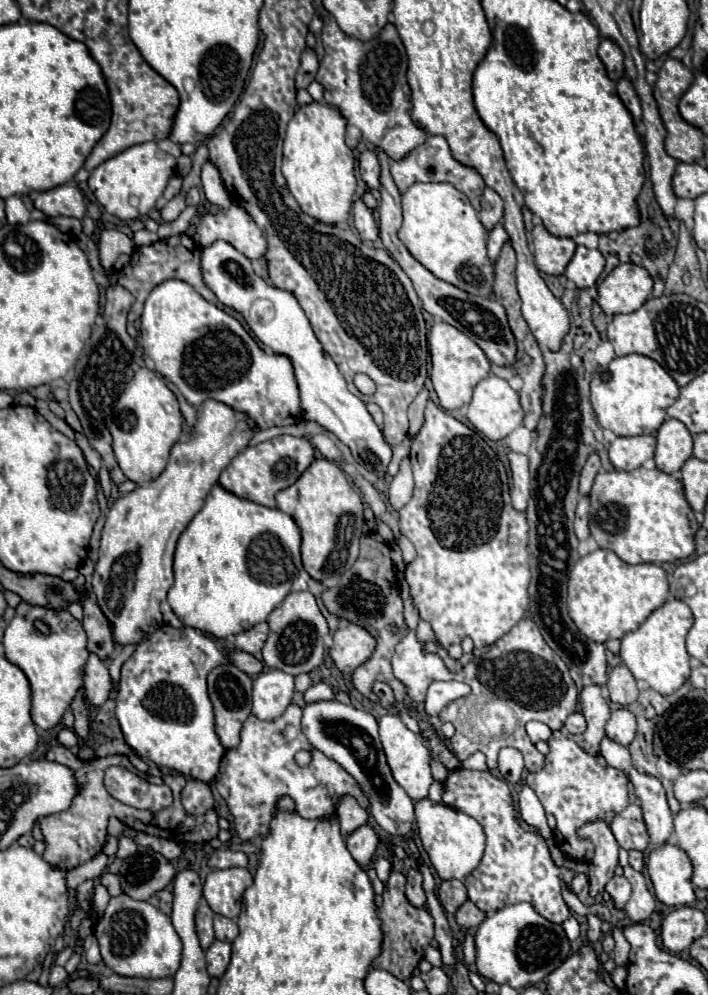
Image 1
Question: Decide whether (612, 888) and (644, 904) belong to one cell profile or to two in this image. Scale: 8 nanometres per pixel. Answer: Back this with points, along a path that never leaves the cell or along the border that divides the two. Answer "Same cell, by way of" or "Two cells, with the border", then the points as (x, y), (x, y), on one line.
Two cells, with the border (623, 876), (626, 877), (626, 879), (628, 879), (632, 886), (632, 894), (628, 903), (626, 903), (624, 910)

